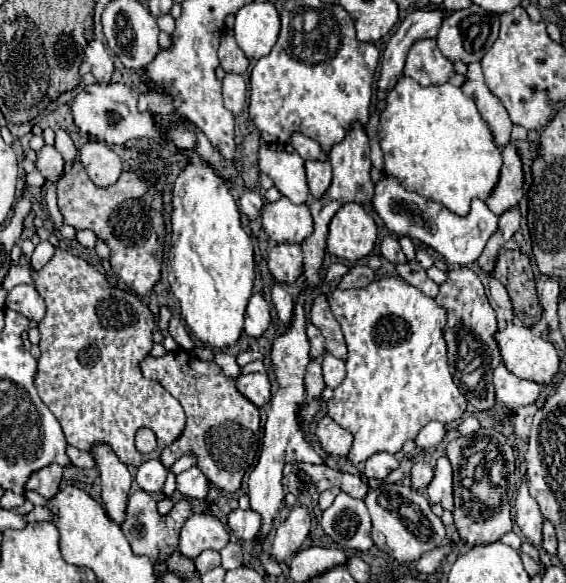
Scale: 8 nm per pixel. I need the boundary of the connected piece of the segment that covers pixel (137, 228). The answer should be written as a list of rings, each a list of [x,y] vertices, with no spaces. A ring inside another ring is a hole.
[[[75,162],[57,182],[59,210],[63,222],[75,230],[93,230],[111,250],[111,268],[117,276],[139,296],[149,296],[151,288],[161,278],[163,262],[163,240],[165,240],[165,218],[163,218],[163,196],[155,186],[141,180],[135,172],[127,170],[121,178],[107,186],[95,186],[83,164]]]

